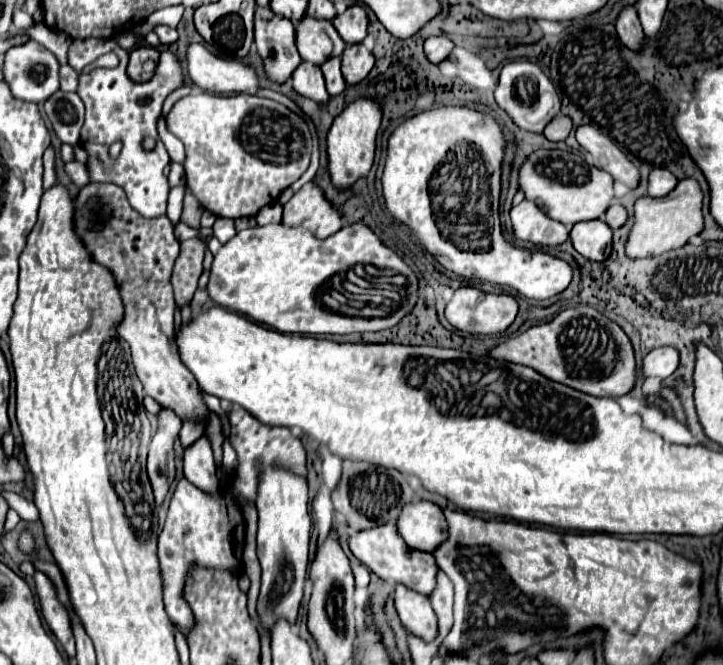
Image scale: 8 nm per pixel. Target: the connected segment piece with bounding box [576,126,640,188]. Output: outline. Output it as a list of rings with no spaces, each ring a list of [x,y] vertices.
[[[580,126],[576,130],[576,138],[594,158],[600,170],[614,176],[614,180],[626,184],[628,188],[636,188],[640,184],[638,168],[626,158],[626,154],[608,138],[592,126]]]

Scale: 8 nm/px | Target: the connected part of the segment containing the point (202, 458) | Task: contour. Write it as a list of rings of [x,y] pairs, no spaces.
[[[206,436],[198,438],[184,452],[184,476],[206,494],[220,494],[218,470],[212,456],[212,446]]]

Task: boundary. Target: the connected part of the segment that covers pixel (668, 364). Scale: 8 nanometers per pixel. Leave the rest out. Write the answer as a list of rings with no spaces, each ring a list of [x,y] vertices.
[[[662,346],[654,348],[650,354],[644,356],[644,376],[658,376],[658,378],[668,378],[680,364],[680,354],[672,346]]]

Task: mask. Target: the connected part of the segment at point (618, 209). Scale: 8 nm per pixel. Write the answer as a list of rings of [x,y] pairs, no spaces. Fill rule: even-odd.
[[[618,202],[618,204],[612,204],[612,206],[608,208],[608,212],[602,216],[602,220],[604,220],[612,230],[616,230],[616,228],[622,228],[622,226],[626,224],[628,212],[626,212],[626,208]]]

